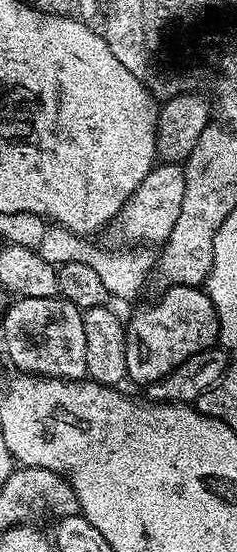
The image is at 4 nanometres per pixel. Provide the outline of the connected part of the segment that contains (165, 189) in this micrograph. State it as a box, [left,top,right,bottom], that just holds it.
[106,162,185,247]

